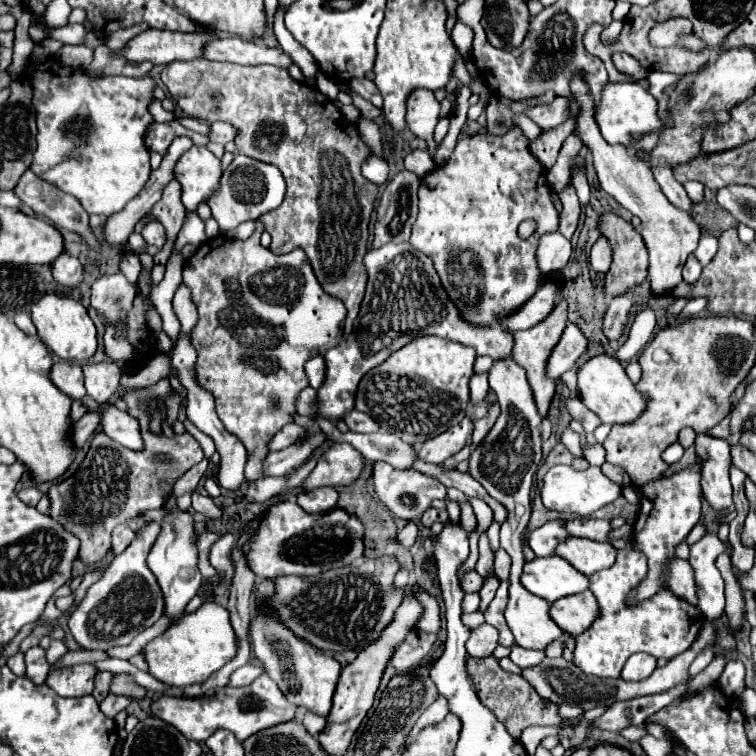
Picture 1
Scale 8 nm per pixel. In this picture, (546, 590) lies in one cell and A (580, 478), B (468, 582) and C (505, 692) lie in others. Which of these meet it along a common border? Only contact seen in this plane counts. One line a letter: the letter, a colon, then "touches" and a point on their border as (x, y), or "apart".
A: apart
B: apart
C: apart

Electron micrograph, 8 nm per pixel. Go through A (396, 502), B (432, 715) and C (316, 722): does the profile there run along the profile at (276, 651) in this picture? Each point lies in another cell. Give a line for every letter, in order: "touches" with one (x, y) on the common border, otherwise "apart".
A: apart
B: apart
C: touches (316, 713)

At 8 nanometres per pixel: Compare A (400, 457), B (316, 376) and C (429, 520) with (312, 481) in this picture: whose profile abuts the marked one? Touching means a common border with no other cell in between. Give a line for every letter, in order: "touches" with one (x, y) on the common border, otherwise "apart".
A: touches (353, 447)
B: apart
C: apart

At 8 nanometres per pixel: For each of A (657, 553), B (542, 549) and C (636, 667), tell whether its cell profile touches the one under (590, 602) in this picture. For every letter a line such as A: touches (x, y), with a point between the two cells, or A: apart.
A: apart
B: apart
C: apart

